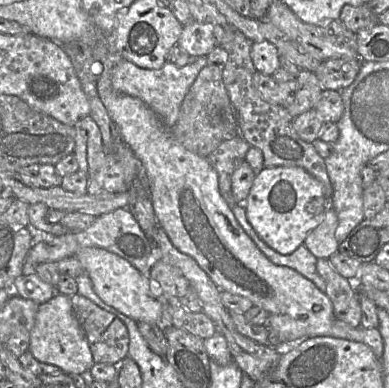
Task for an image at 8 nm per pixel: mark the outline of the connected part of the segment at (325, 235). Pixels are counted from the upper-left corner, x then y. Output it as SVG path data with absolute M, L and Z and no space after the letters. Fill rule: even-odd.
M329 208L323 221L304 240L303 245L317 258L329 259L338 252L339 243L335 238L338 218L333 208Z

